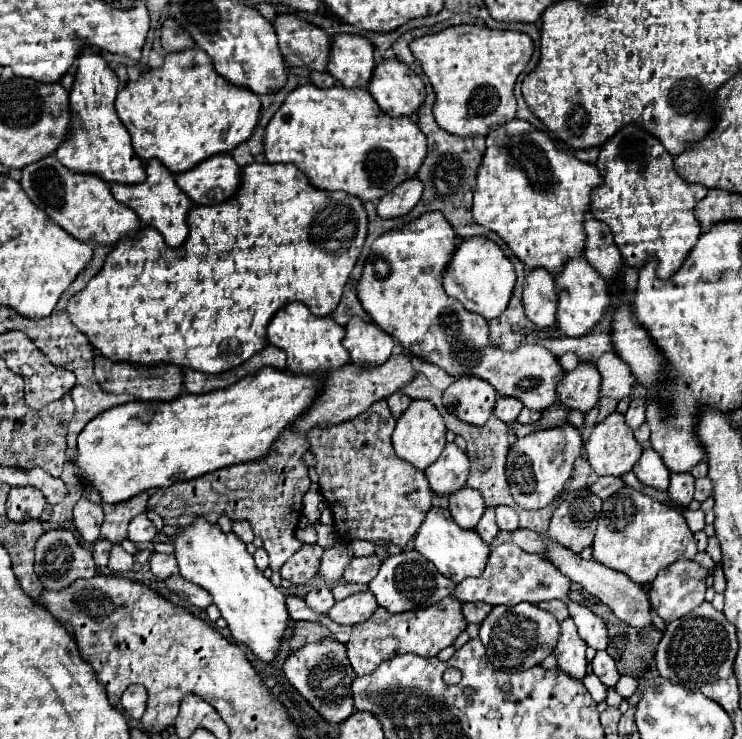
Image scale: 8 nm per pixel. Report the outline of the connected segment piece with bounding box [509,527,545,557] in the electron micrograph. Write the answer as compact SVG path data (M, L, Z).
M517 529L517 531L511 531L511 541L515 545L519 545L523 551L527 553L537 553L541 557L545 557L545 545L541 541L541 537L535 533L535 531L529 531L529 529Z

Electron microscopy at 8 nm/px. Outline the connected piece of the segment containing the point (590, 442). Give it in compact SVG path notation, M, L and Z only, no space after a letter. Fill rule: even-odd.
M615 411L595 425L585 443L585 451L597 475L621 477L633 469L643 447L633 437L633 429L625 423L625 415Z

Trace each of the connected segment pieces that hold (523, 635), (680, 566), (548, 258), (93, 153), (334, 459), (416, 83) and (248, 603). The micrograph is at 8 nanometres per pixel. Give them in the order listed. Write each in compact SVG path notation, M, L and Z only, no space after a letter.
M519 603L517 607L493 607L487 619L481 623L479 639L487 649L487 659L493 663L495 669L505 673L525 671L553 653L553 647L559 639L559 621L531 603Z
M677 561L665 567L651 583L649 601L657 615L669 623L687 615L693 607L705 601L707 569L695 561Z
M511 119L509 123L489 131L485 139L485 155L477 171L473 219L489 231L495 231L527 267L545 267L549 273L557 273L559 267L581 255L585 247L583 215L589 211L589 193L593 187L601 185L601 175L593 163L579 161L567 149L557 147L557 143L545 133L531 127L523 119Z
M89 45L81 47L77 57L77 73L69 91L71 127L65 141L57 147L55 157L79 173L99 175L107 183L143 183L145 163L135 155L131 135L115 113L115 97L119 91L119 79L109 63Z
M381 399L355 419L307 431L321 495L333 513L335 531L345 539L365 539L371 543L389 541L403 547L413 539L425 511L431 507L431 491L425 473L399 459L391 447L393 429L395 419L387 401Z
M385 59L377 63L367 91L373 95L381 111L391 117L411 115L425 99L423 81L399 59Z
M201 517L171 535L171 541L181 577L203 587L211 595L237 643L247 645L259 659L271 661L289 621L285 595L261 571L257 571L247 545L233 531L223 533L217 523L209 523Z

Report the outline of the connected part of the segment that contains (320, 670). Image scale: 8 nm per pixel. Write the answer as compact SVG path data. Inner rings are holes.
M325 637L315 643L307 643L305 647L291 653L283 663L283 673L289 683L331 723L341 723L353 713L353 693L351 683L355 679L355 671L349 663L347 651L343 643L337 643L333 637Z

